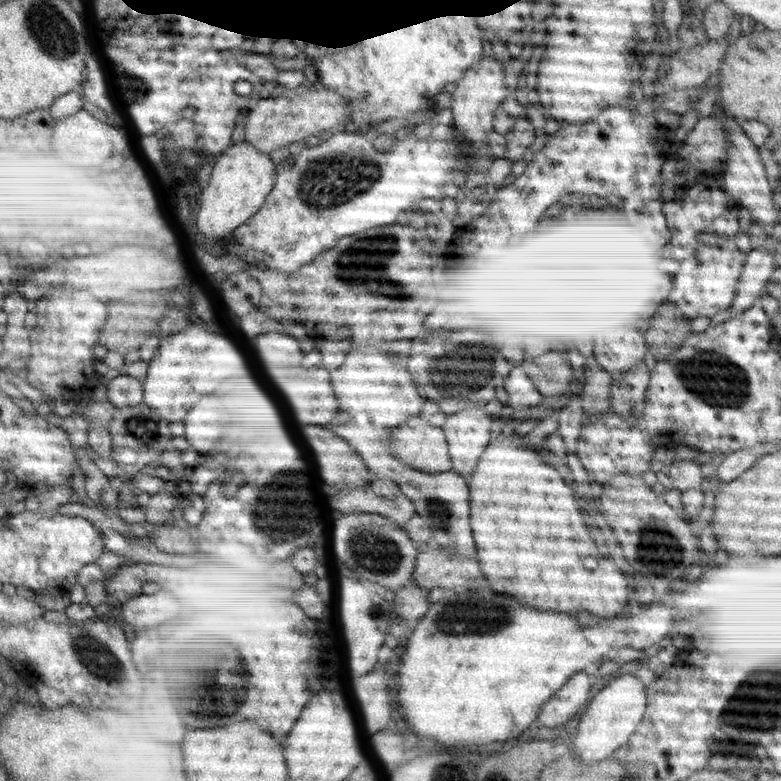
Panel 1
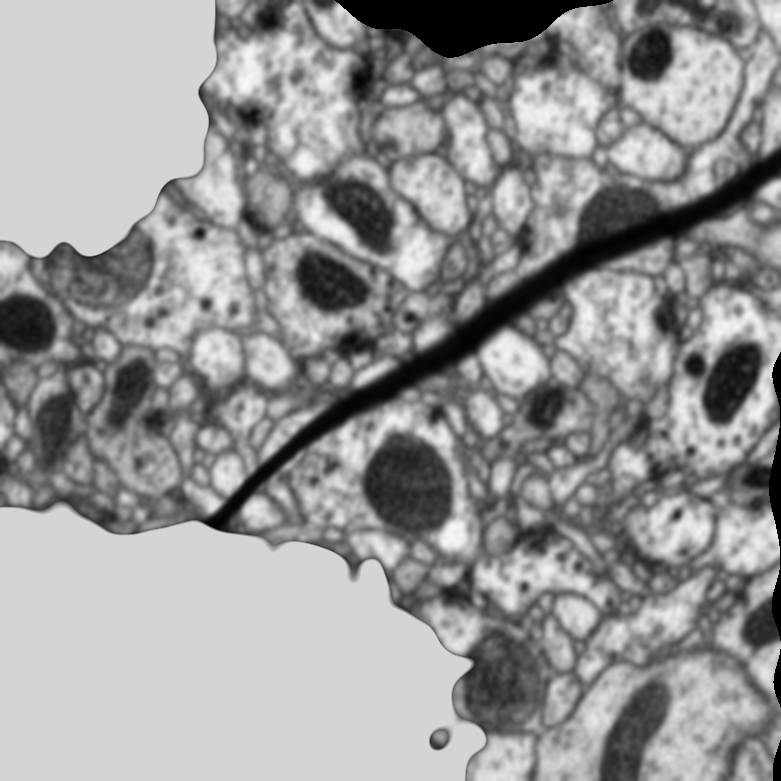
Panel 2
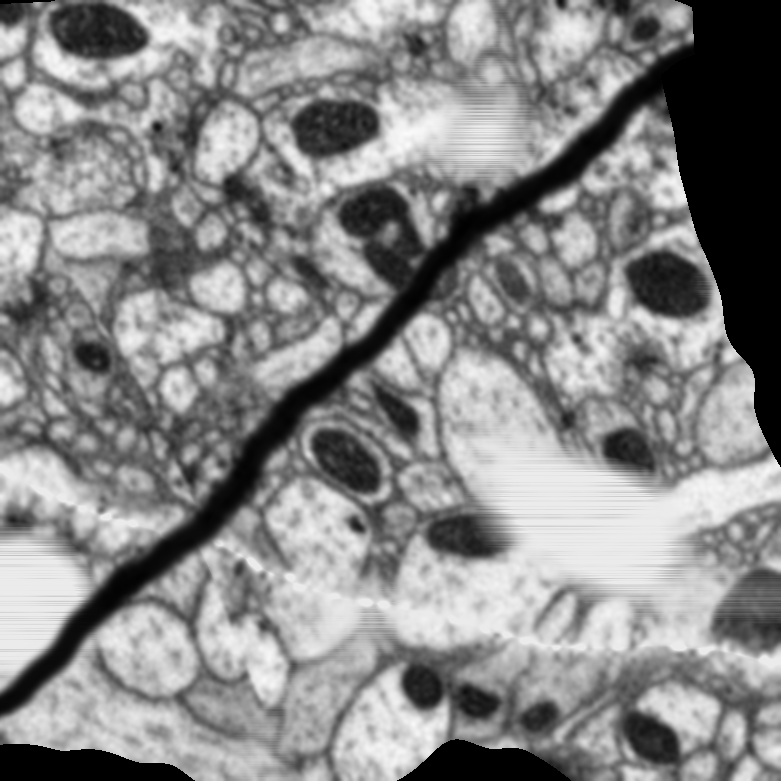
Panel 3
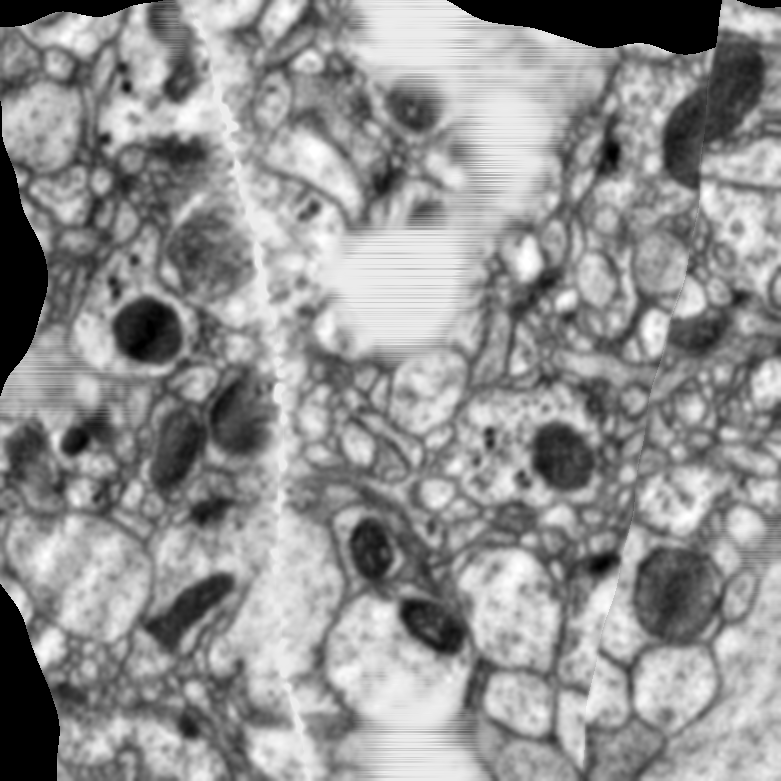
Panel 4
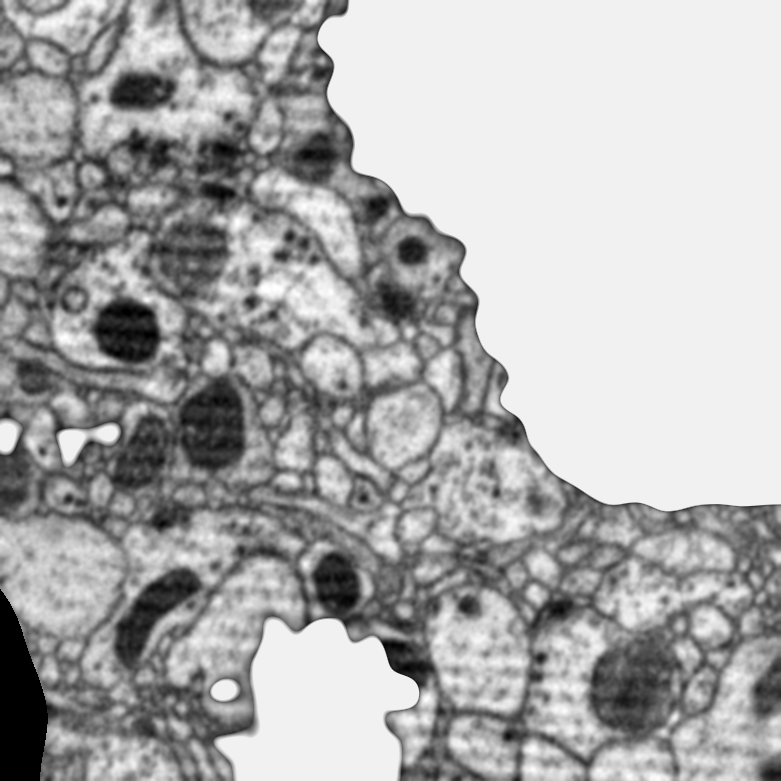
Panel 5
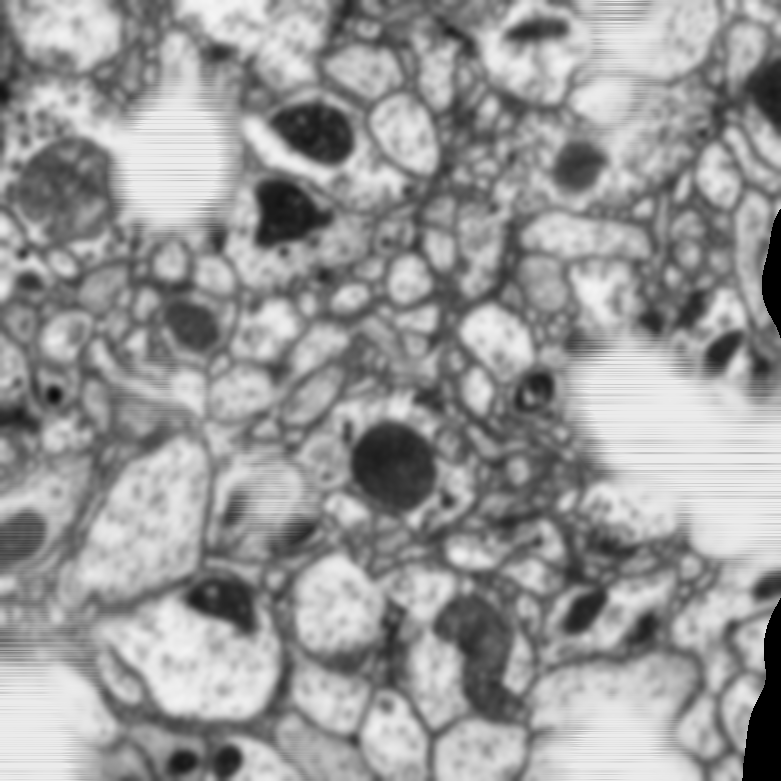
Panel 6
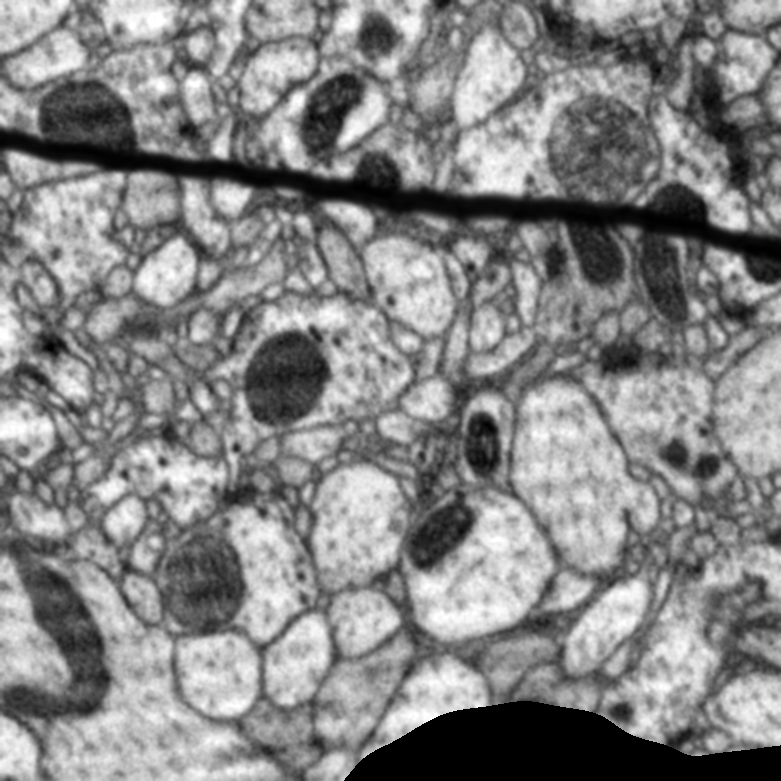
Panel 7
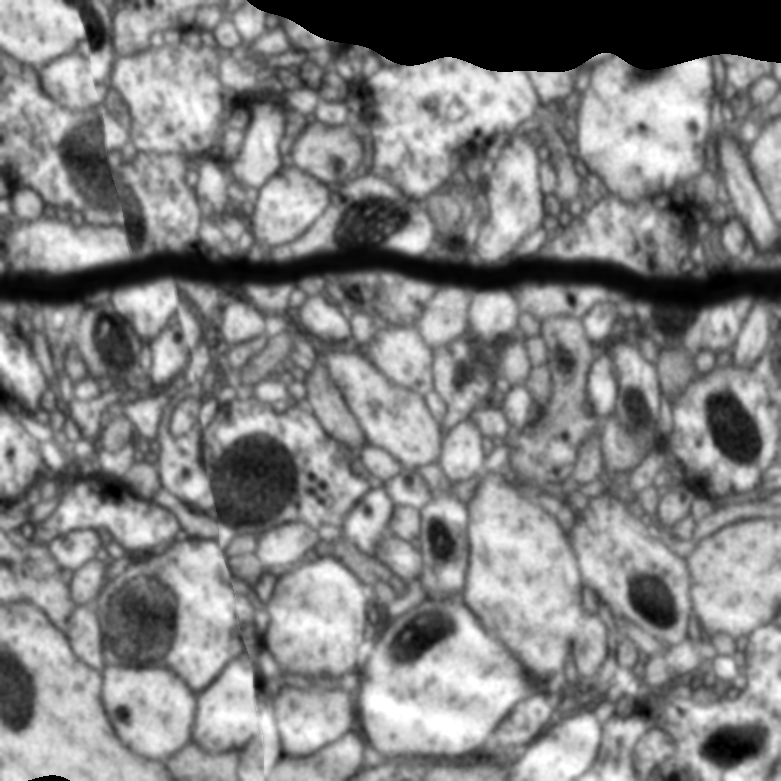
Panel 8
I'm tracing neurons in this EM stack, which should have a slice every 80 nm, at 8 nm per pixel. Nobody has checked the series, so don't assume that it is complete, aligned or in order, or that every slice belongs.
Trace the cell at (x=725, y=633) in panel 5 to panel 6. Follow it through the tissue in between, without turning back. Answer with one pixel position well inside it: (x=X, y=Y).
(x=532, y=575)

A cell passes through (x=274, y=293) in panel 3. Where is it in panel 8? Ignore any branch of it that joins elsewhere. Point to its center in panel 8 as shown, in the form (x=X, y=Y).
(x=323, y=321)

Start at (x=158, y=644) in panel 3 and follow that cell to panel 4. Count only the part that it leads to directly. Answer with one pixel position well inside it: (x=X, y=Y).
(x=671, y=686)

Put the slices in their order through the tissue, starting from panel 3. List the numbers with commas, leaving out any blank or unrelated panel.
3, 1, 6, 8, 2, 7, 4, 5

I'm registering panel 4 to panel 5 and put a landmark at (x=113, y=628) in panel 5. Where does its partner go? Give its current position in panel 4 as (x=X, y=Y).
(x=152, y=631)

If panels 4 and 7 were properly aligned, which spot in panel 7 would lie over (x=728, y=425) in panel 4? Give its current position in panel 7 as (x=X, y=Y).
(x=125, y=420)

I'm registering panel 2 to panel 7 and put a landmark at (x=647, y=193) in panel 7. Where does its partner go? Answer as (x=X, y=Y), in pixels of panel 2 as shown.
(x=53, y=299)

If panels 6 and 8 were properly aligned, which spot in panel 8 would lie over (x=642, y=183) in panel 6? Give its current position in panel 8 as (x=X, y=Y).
(x=36, y=173)

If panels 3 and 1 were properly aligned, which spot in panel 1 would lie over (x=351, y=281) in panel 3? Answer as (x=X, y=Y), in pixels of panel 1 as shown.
(x=344, y=328)

